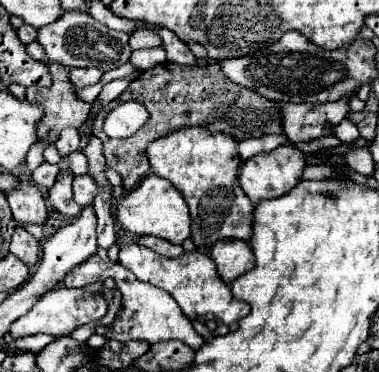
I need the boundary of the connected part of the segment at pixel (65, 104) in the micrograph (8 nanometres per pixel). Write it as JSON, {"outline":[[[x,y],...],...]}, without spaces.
{"outline":[[[47,63],[53,85],[45,89],[27,89],[27,101],[39,103],[45,107],[45,117],[37,125],[37,139],[45,143],[53,143],[59,139],[59,131],[65,127],[79,129],[89,111],[91,103],[85,103],[77,97],[71,81],[69,71],[63,69],[63,65]]]}

